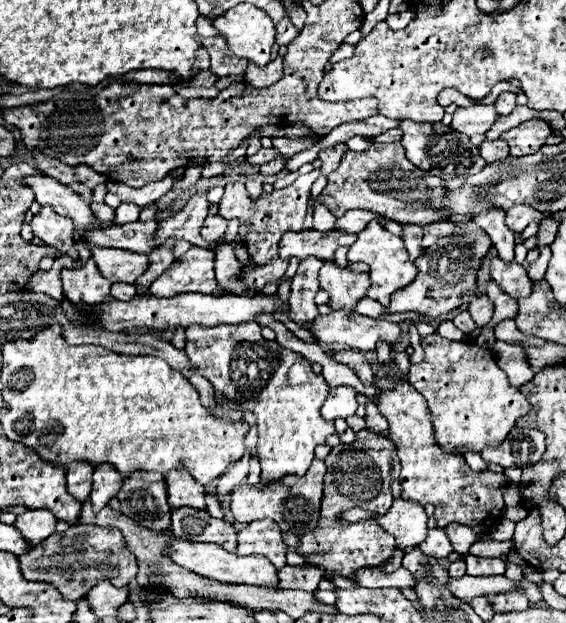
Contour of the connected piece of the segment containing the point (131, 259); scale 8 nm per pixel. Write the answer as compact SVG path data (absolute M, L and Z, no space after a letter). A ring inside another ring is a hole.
M93 246L93 260L101 274L111 282L135 284L139 276L149 270L149 258L137 252L127 252L119 248L99 248Z

